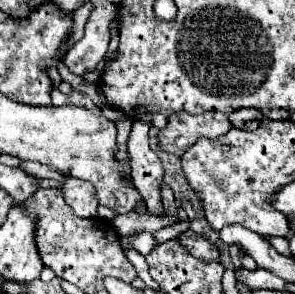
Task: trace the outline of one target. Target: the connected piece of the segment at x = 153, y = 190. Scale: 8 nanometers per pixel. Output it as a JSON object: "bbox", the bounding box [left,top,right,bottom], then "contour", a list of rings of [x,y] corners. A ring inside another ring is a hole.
{"bbox":[129,119,163,215],"contour":[[[135,119],[133,129],[129,135],[129,157],[131,157],[131,177],[147,203],[147,211],[151,215],[161,215],[161,191],[159,185],[163,183],[163,165],[153,151],[147,151],[149,137],[141,135],[147,131],[149,123],[145,119]]]}

